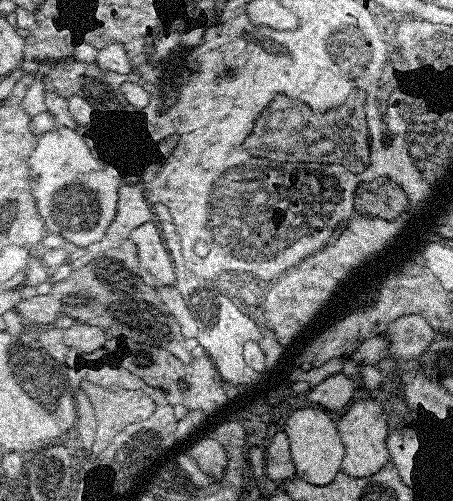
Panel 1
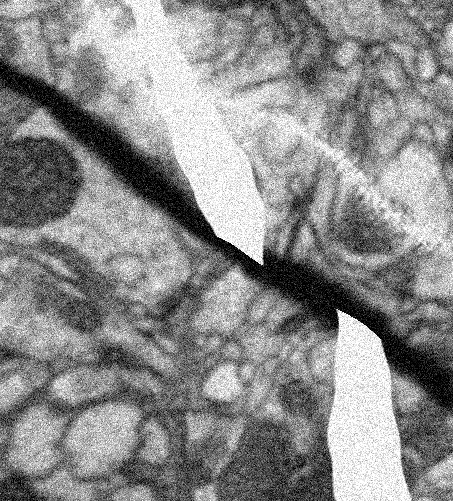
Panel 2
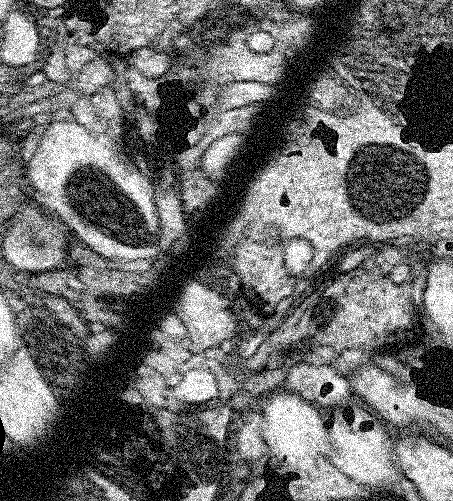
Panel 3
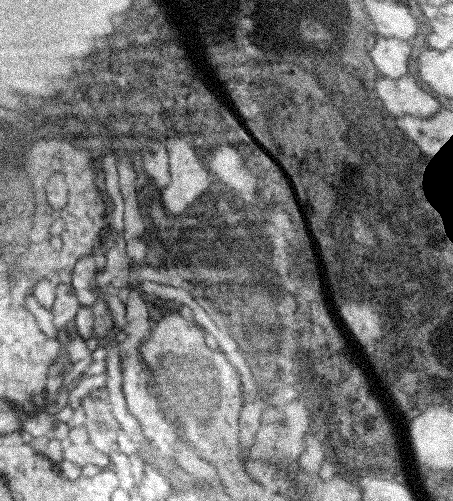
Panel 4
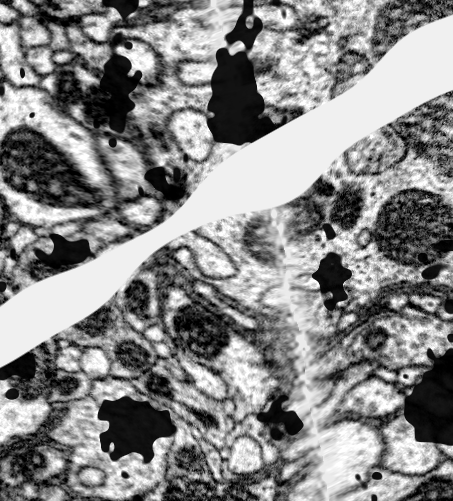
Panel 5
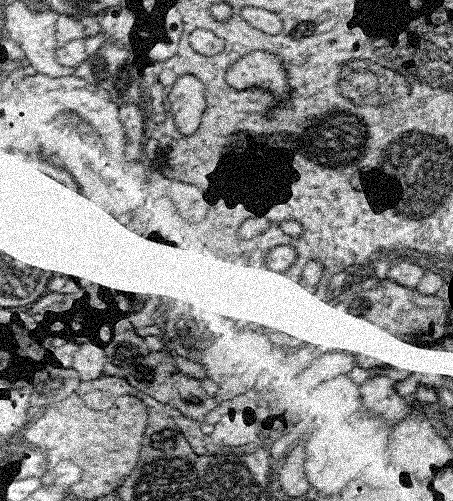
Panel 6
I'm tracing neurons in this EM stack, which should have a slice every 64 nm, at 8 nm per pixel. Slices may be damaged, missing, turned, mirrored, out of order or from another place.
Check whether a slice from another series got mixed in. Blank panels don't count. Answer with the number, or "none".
4

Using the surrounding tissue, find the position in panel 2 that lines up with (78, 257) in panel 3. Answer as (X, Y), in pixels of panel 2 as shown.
(398, 283)

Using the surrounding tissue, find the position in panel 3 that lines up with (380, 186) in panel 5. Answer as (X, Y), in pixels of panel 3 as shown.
(349, 131)

